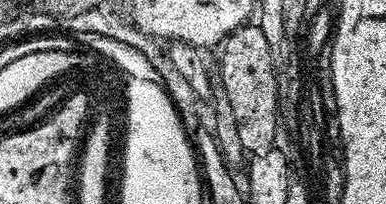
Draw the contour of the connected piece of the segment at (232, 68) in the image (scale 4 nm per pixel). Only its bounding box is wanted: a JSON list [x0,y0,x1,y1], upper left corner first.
[220,22,278,156]

